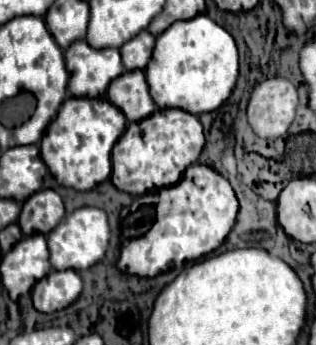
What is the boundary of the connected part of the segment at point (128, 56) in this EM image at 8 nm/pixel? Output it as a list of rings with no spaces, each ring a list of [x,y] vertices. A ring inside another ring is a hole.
[[[141,31],[131,39],[131,43],[125,43],[119,51],[123,55],[123,65],[125,69],[145,69],[151,53],[155,47],[155,37],[149,31]]]

